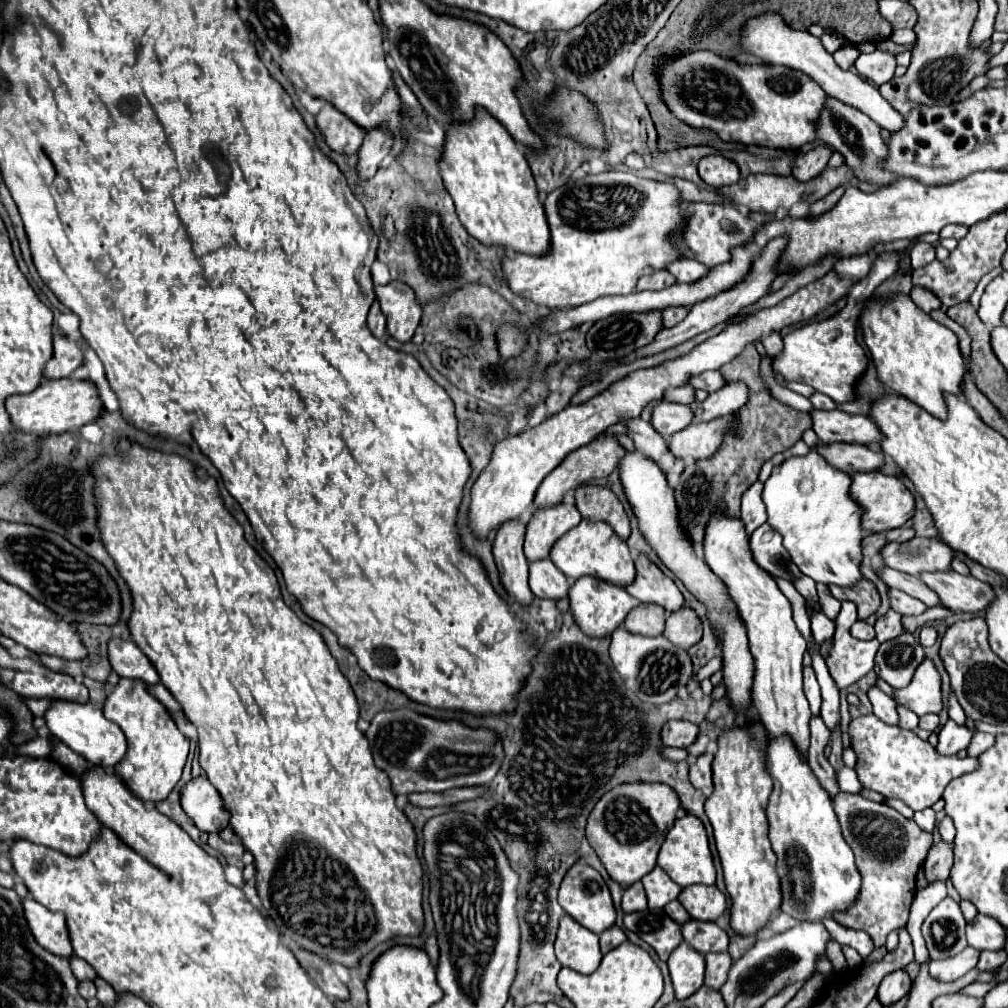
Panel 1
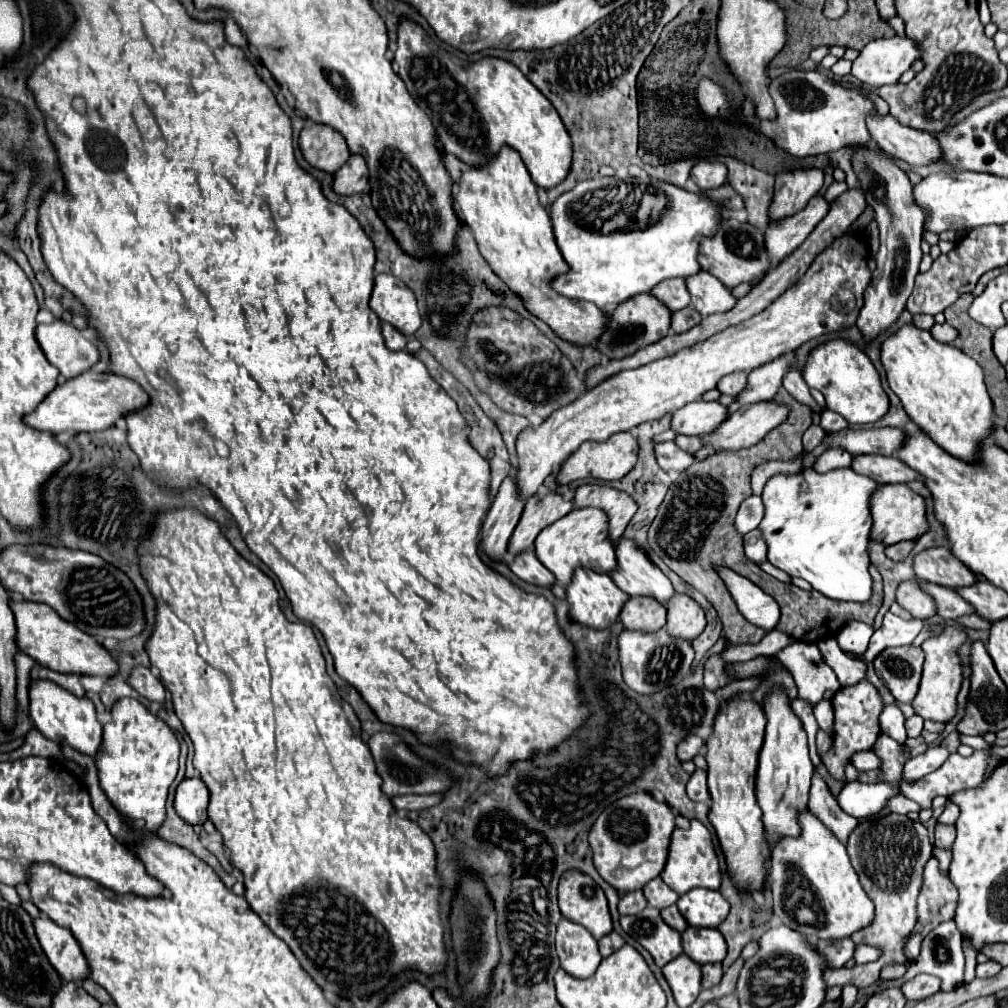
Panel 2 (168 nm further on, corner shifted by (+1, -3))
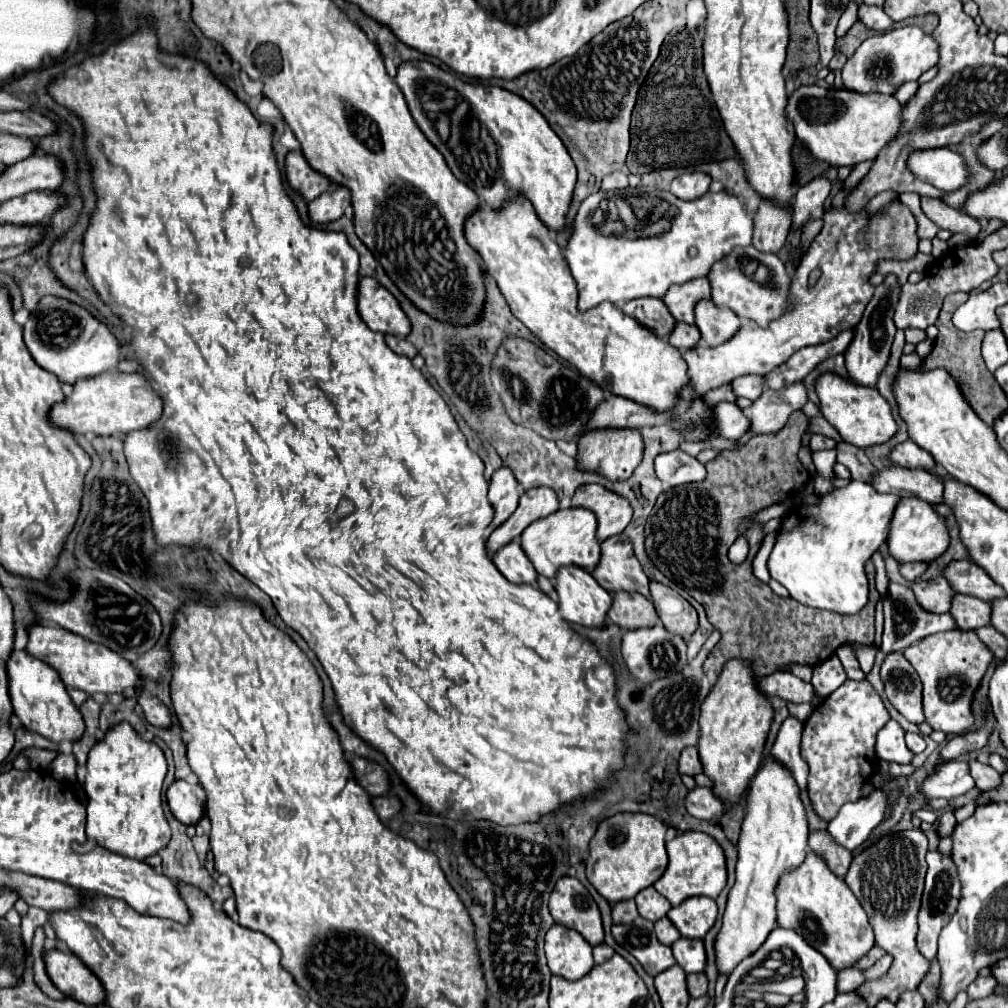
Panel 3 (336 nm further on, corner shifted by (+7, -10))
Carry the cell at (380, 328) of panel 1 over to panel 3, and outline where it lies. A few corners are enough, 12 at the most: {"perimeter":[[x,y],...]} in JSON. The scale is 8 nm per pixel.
{"perimeter":[[394,335],[386,337],[394,353],[414,359],[416,347],[406,339]]}

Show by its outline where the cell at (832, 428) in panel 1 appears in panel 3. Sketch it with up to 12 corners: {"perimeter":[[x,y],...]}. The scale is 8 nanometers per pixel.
{"perimeter":[[912,439],[890,453],[906,469],[936,469],[928,451]]}

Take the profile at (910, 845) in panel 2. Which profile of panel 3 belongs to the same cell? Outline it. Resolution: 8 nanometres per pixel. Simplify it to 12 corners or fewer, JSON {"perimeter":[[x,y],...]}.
{"perimeter":[[886,835],[844,879],[894,965],[858,993],[876,1007],[918,989],[928,839]]}

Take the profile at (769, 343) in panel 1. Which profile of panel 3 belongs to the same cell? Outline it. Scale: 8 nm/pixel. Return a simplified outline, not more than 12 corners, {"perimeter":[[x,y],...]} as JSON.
{"perimeter":[[814,417],[810,423],[812,433],[832,437],[842,443],[842,437],[824,417]]}

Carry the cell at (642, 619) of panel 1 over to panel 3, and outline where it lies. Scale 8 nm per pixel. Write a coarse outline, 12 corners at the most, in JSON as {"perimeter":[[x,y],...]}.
{"perimeter":[[612,593],[608,617],[622,629],[660,621],[640,593]]}

